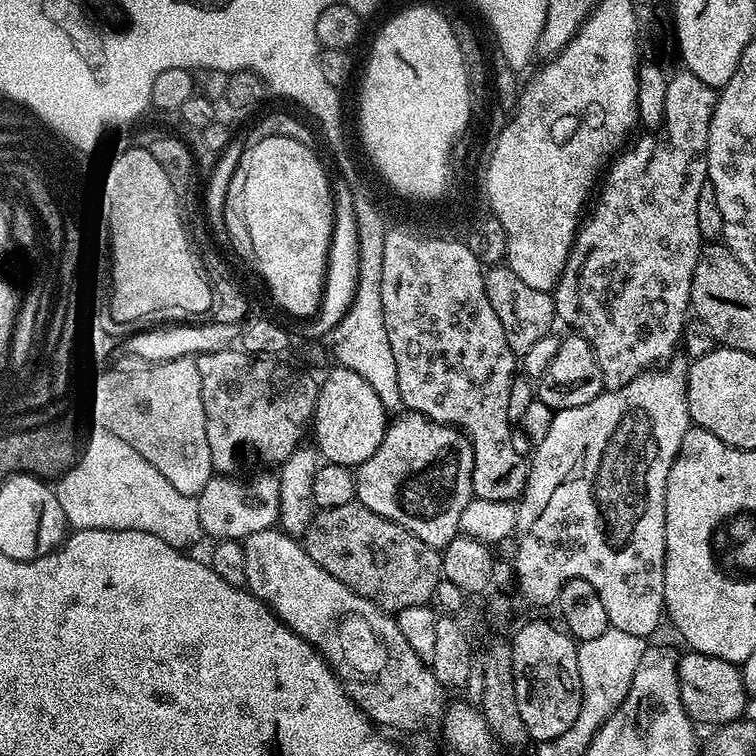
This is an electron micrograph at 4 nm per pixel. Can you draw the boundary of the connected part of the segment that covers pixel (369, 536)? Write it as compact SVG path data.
M359 502L319 509L302 535L302 543L306 554L310 554L326 574L334 574L338 582L350 586L350 590L374 602L384 612L399 614L410 606L428 604L436 587L442 584L441 553L437 549L422 542L422 538L410 530L398 526L398 522L387 520L382 514L374 514L374 510Z

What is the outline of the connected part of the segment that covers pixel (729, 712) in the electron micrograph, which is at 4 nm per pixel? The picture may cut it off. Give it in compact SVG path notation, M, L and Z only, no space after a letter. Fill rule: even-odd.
M691 650L685 651L685 656L681 655L676 662L678 670L678 690L682 698L682 706L686 714L697 725L712 724L711 726L723 726L732 724L735 720L741 719L745 715L744 707L750 703L748 691L744 688L744 674L737 665L726 662L722 658L714 658L710 654L702 654Z

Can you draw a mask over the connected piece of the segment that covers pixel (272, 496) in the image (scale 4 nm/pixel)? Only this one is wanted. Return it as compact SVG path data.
M266 470L249 480L238 480L230 474L214 474L197 496L199 521L204 533L214 540L243 541L258 530L266 530L278 522L279 516L279 480L275 473Z

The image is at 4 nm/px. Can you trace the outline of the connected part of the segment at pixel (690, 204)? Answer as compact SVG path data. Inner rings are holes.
M687 70L680 72L675 73L673 71L668 77L666 110L664 111L664 122L662 125L664 136L648 134L652 136L638 137L639 135L637 135L607 165L606 171L595 189L594 199L590 204L590 211L583 217L580 227L576 230L576 240L572 243L568 261L562 270L560 281L556 283L554 289L557 317L561 321L564 319L572 327L569 329L578 330L579 335L584 336L586 342L590 342L590 346L594 350L594 358L598 358L598 370L602 370L602 382L605 389L609 392L626 386L634 378L644 376L651 364L654 364L653 366L659 365L659 360L668 352L668 339L672 336L672 328L676 328L676 330L683 329L690 316L690 305L692 303L690 286L692 285L694 266L698 262L698 254L702 247L697 219L698 194L701 193L702 184L708 180L708 139L710 138L710 122L716 109L718 92L717 89L706 86L706 82L702 82L702 78L694 78L692 72Z

